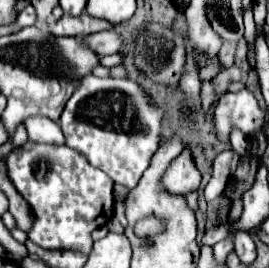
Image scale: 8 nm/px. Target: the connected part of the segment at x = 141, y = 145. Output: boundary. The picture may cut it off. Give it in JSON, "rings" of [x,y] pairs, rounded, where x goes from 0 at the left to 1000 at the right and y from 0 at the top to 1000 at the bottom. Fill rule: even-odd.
{"rings":[[[331,276],[294,299],[294,321],[219,440],[219,470],[257,552],[301,567],[346,619],[398,642],[420,679],[502,701],[591,552],[599,440],[599,403],[569,403],[532,328],[494,299],[361,291]]]}

